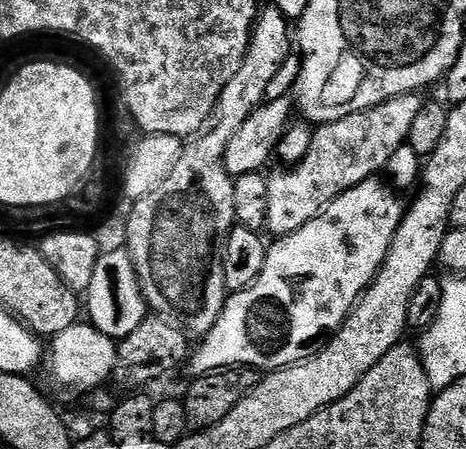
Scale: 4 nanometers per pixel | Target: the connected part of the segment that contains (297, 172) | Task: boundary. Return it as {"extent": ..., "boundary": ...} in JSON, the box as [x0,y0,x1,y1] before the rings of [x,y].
{"extent":[265,93,422,237],"boundary":[[[417,93],[400,95],[366,111],[351,113],[339,121],[324,124],[325,135],[314,134],[309,155],[303,157],[303,161],[292,168],[293,175],[270,174],[268,176],[269,184],[265,194],[265,226],[268,234],[280,237],[295,233],[295,229],[303,229],[307,221],[311,221],[319,212],[324,211],[325,206],[331,201],[347,193],[347,189],[384,172],[387,161],[391,161],[391,153],[395,153],[395,149],[406,146],[411,133],[411,124],[415,122],[422,102],[422,96]]]}

